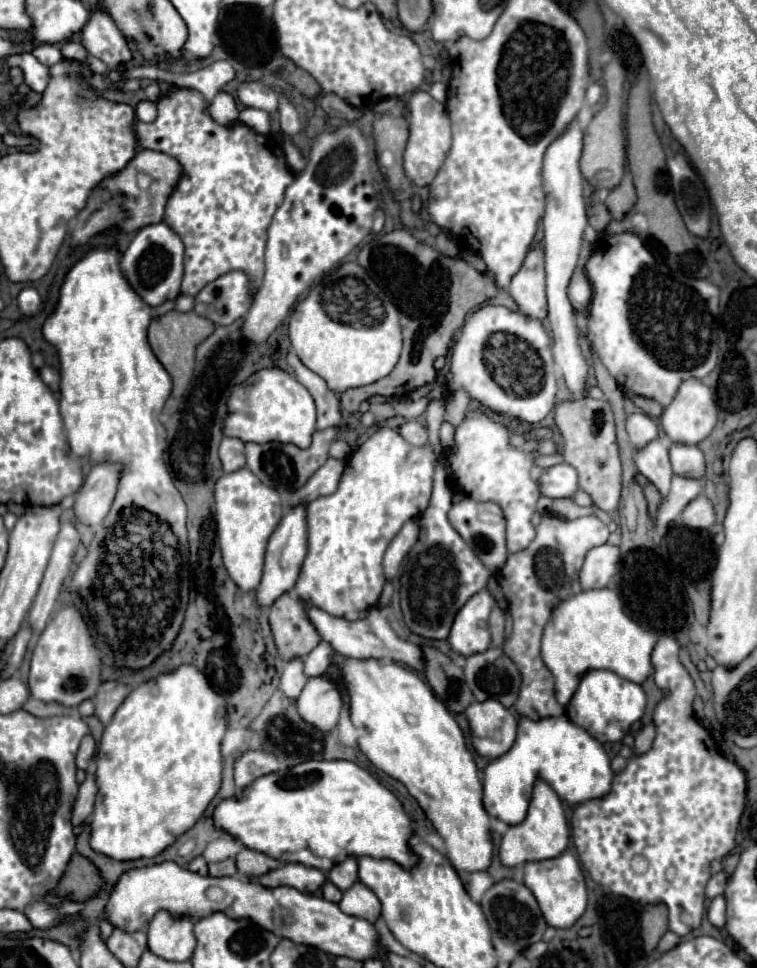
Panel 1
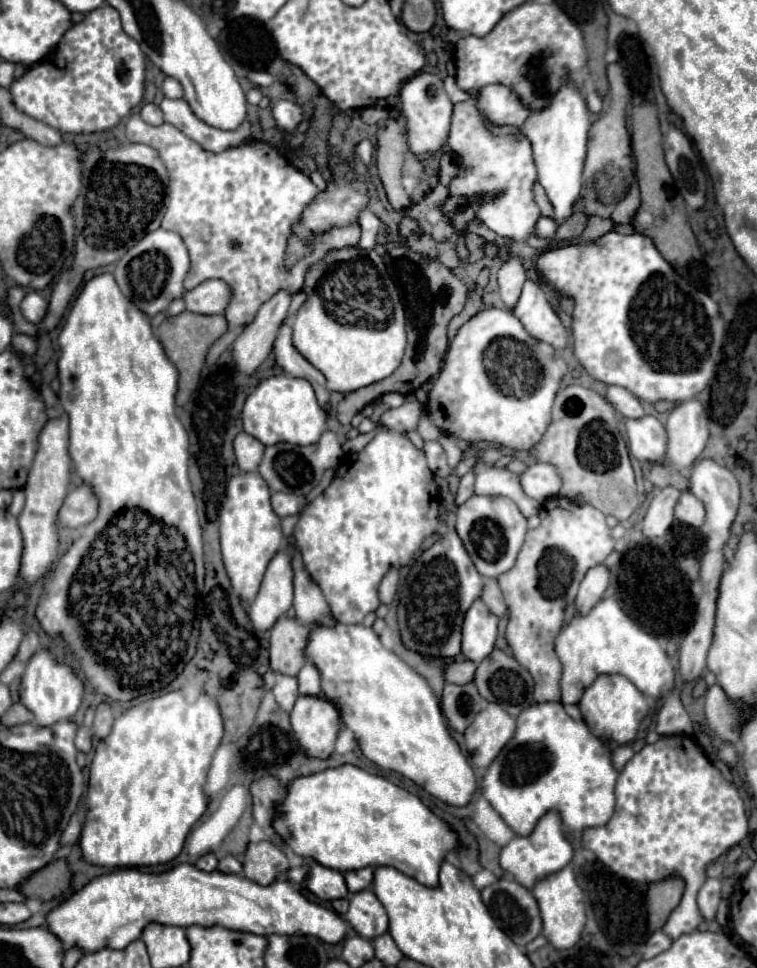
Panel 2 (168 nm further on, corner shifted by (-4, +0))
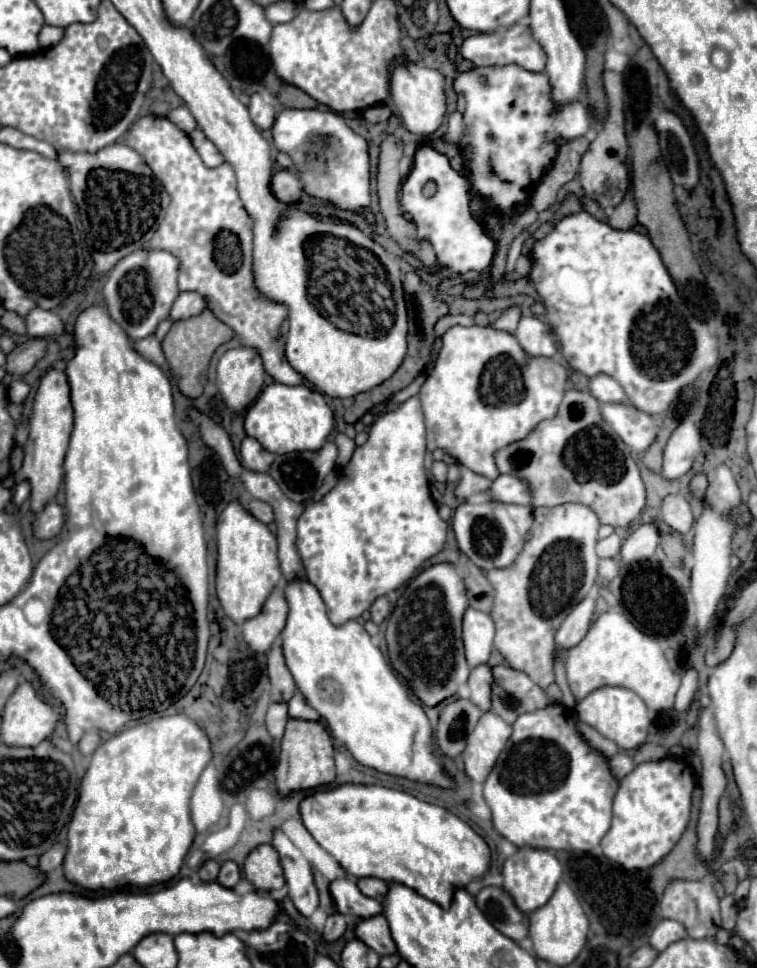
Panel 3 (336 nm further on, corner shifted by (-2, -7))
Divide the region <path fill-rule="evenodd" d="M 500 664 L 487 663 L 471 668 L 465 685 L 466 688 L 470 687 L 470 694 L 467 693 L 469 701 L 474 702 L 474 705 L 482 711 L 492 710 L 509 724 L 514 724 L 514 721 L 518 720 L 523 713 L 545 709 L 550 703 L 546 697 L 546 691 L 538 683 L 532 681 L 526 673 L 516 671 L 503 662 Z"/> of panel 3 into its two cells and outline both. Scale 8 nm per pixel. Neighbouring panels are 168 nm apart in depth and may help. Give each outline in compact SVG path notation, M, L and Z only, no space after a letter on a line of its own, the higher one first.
M500 664L491 666L491 710L506 723L514 724L523 713L545 709L550 703L546 691L526 673Z
M492 663L478 665L471 668L468 676L466 688L470 687L470 694L467 693L469 701L474 702L482 711L491 710L491 684L492 684Z

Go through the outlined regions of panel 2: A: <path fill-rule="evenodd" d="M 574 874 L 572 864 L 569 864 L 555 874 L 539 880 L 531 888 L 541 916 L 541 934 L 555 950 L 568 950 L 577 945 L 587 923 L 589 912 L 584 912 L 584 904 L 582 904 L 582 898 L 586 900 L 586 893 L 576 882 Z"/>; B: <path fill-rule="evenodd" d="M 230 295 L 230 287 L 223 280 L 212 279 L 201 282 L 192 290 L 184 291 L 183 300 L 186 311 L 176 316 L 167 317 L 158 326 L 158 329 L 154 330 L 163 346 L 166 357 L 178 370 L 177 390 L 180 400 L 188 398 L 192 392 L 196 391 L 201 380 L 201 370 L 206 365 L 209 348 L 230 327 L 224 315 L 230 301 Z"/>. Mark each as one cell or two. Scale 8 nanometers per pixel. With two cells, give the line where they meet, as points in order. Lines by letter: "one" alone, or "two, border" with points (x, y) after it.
A: one
B: two, border (186, 311), (205, 314), (223, 314)

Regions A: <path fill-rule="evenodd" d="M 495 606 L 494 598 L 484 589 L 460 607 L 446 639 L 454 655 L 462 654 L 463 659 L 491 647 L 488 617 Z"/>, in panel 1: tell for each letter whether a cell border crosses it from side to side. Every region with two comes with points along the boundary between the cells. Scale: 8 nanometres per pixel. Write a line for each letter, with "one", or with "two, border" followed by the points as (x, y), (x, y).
A: one

